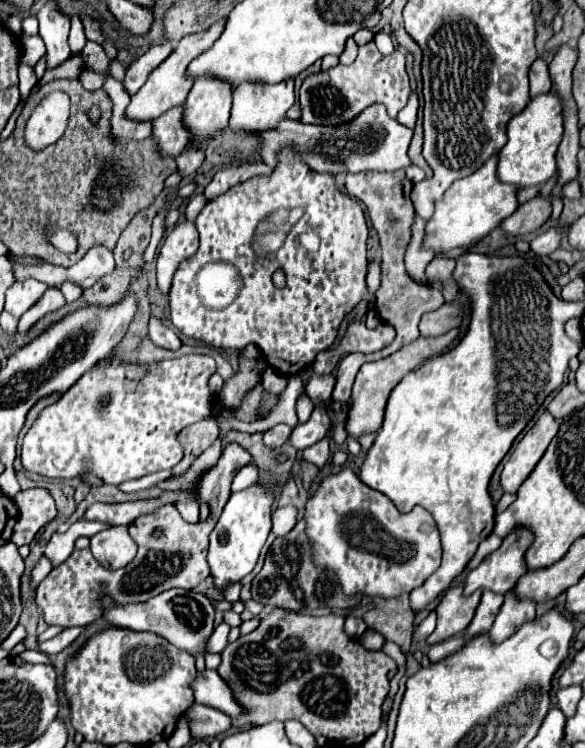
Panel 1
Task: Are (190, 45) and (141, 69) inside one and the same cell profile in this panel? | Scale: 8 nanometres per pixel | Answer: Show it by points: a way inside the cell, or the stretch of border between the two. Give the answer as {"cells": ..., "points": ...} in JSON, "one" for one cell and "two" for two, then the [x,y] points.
{"cells":"two","points":[[130,95],[136,94],[145,85],[153,70],[156,70],[157,66],[165,62],[173,53],[173,50],[176,48],[175,44]]}

